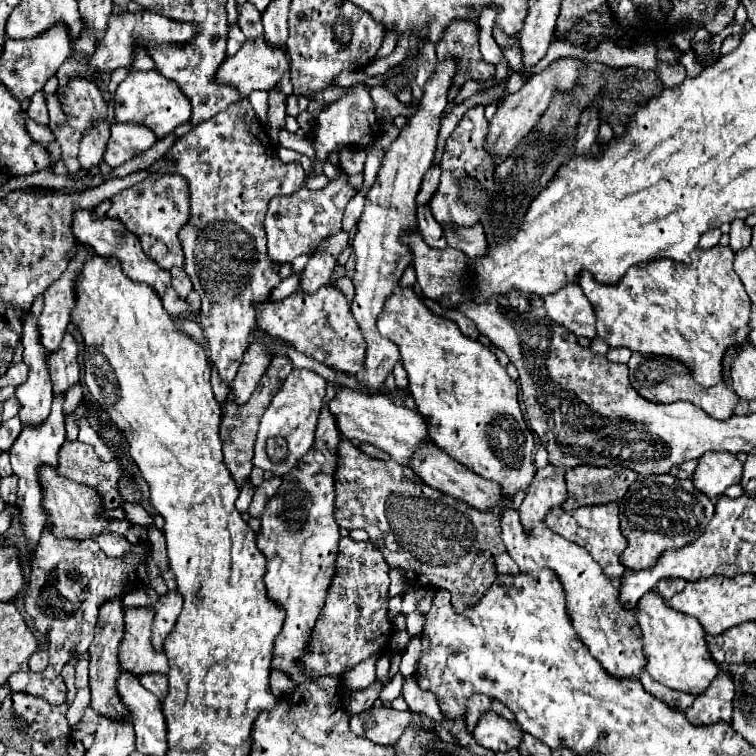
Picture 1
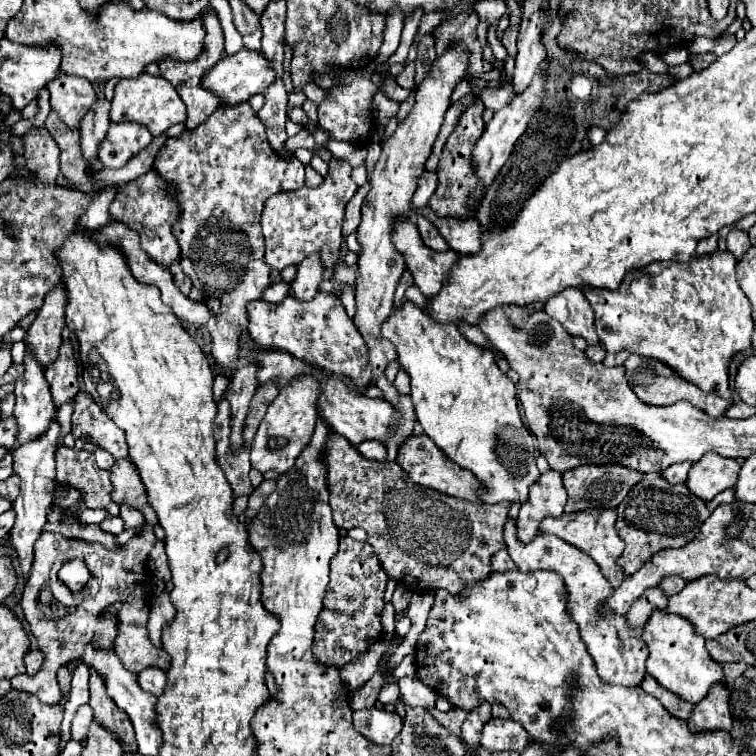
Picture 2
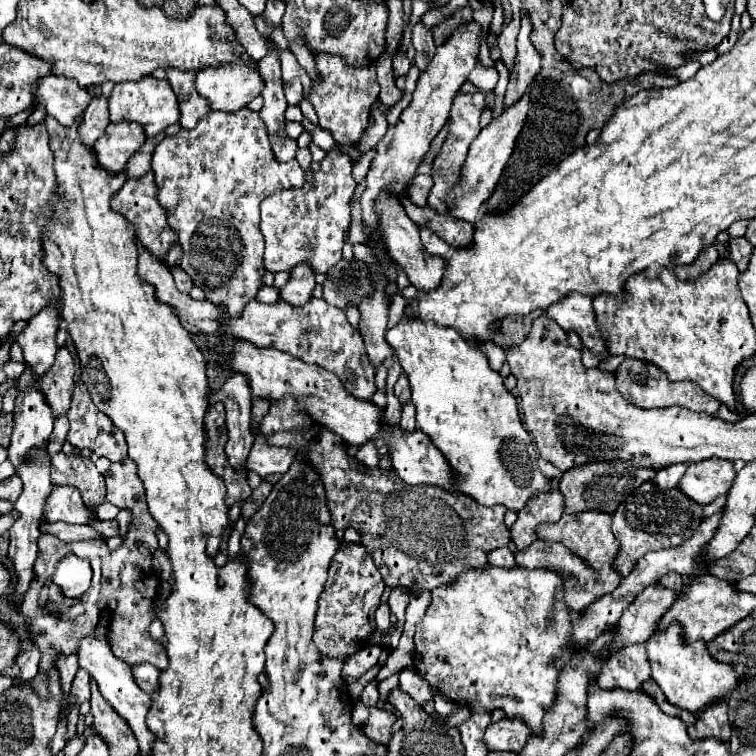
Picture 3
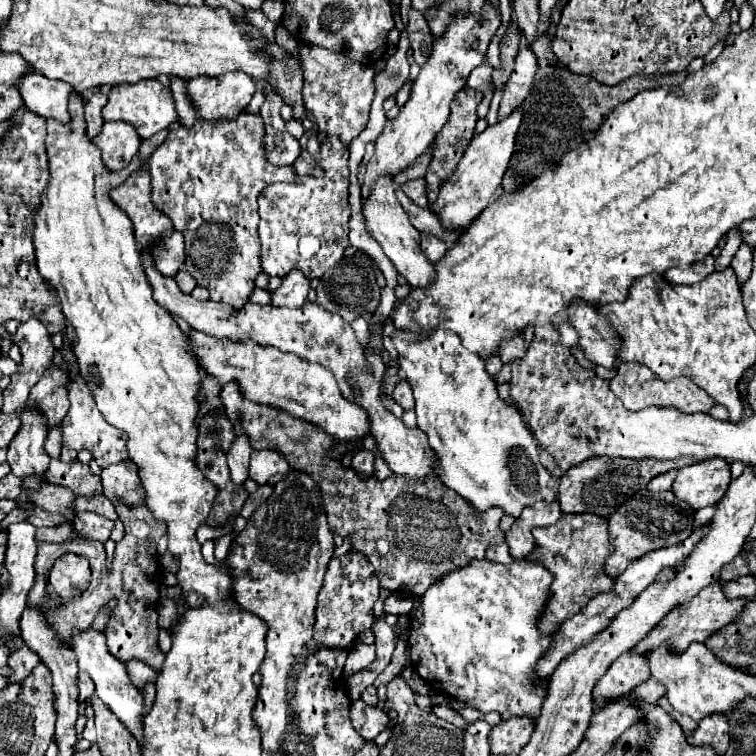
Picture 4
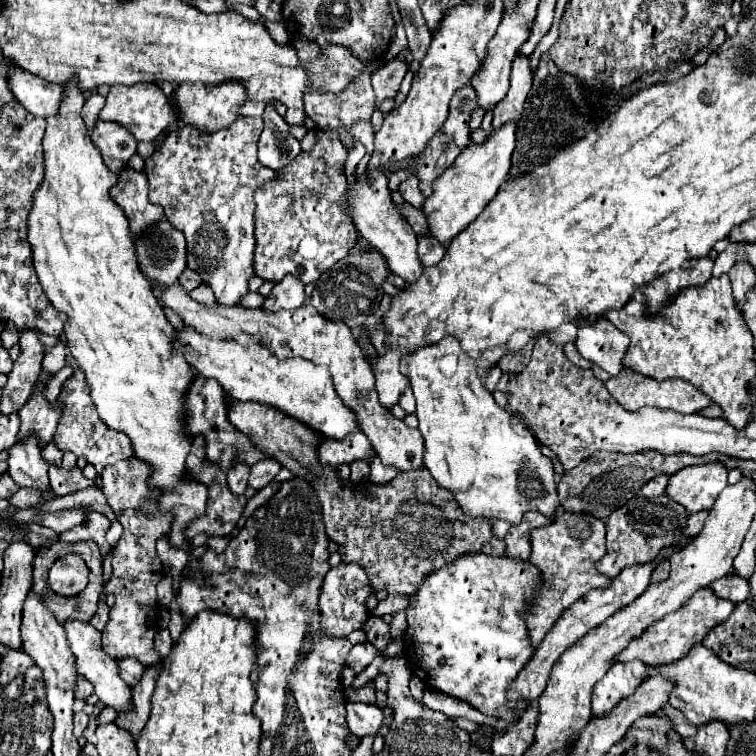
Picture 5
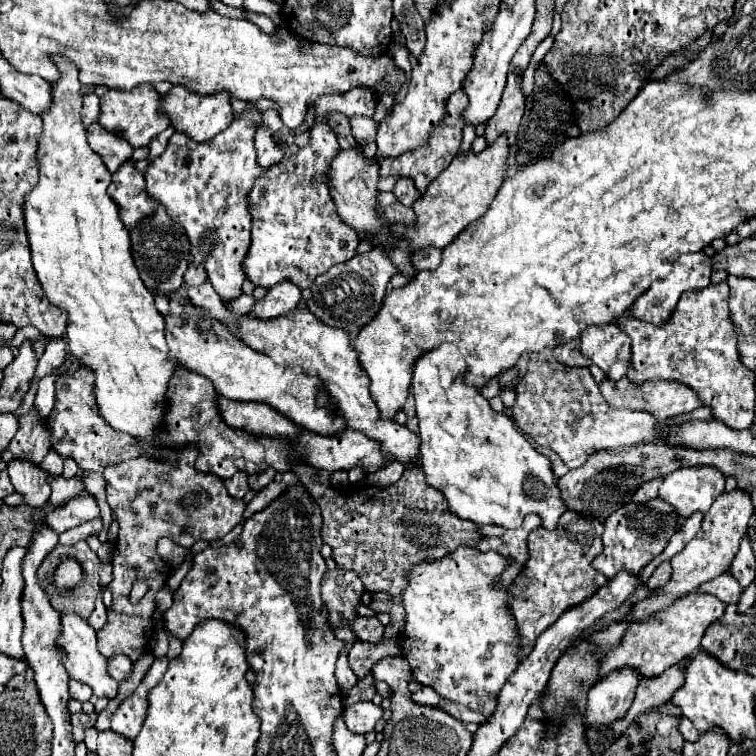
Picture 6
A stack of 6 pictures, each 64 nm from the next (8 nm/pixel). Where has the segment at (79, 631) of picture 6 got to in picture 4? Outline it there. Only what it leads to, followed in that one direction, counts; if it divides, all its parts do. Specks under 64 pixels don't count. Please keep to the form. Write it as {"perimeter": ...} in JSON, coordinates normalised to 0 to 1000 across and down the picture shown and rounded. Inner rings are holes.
{"perimeter":[[[116,831],[111,836],[106,836],[103,841],[98,841],[95,847],[95,860],[103,868],[103,884],[116,889],[122,902],[127,905],[127,918],[130,923],[161,952],[161,958],[177,971],[177,976],[190,984],[190,960],[188,960],[188,950],[190,950],[190,921],[188,915],[169,899],[169,889],[167,889],[167,878],[161,873],[153,873],[140,854],[140,841],[124,831]]]}

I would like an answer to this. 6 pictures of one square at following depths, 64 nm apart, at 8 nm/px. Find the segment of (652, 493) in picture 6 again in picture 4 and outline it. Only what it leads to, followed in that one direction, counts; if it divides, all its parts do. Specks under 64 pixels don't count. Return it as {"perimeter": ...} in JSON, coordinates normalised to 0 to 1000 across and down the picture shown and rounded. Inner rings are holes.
{"perimeter":[[[886,622],[886,624],[878,624],[873,630],[868,630],[860,640],[857,640],[857,648],[868,648],[868,651],[878,651],[878,648],[886,648],[889,640],[892,640],[892,632],[894,632],[894,622]]]}

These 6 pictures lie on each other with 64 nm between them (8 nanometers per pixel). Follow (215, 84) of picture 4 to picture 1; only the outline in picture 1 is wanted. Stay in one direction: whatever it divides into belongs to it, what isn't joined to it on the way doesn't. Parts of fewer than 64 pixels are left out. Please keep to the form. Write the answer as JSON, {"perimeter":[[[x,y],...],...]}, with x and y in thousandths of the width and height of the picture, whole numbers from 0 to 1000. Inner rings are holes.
{"perimeter":[[[341,48],[336,53],[325,53],[310,74],[302,74],[296,79],[296,85],[291,87],[291,93],[286,98],[286,106],[294,111],[312,114],[317,119],[317,124],[323,130],[328,130],[328,124],[333,119],[360,119],[381,93],[384,93],[381,66],[370,63],[370,61],[357,61],[349,53],[349,48]]]}

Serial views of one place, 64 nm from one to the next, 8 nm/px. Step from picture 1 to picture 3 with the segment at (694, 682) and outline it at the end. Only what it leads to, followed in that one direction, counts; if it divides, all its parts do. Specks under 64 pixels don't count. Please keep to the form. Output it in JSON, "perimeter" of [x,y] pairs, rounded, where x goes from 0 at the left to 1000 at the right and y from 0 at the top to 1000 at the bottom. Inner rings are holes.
{"perimeter":[[[889,823],[878,836],[868,828],[862,841],[852,852],[857,860],[862,897],[876,910],[881,923],[897,937],[905,937],[921,944],[942,929],[960,926],[979,899],[979,894],[971,889],[968,881],[942,873],[931,847],[921,847],[915,852],[907,849],[905,831],[899,828],[899,823]]]}

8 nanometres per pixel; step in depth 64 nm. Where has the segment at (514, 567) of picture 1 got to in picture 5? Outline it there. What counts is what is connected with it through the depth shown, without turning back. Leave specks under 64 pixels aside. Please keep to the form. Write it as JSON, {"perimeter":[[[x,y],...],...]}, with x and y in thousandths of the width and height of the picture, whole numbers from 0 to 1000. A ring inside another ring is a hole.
{"perimeter":[[[653,710],[640,725],[638,730],[646,735],[668,735],[669,721],[665,713]]]}

